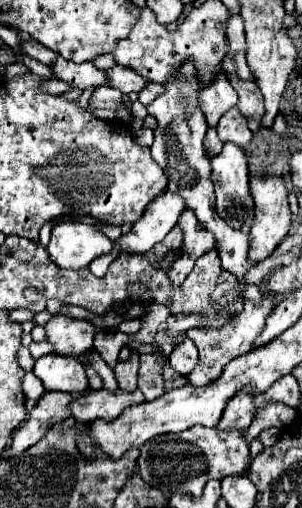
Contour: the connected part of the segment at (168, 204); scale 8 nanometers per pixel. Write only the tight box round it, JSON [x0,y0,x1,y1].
[119,192,185,254]

